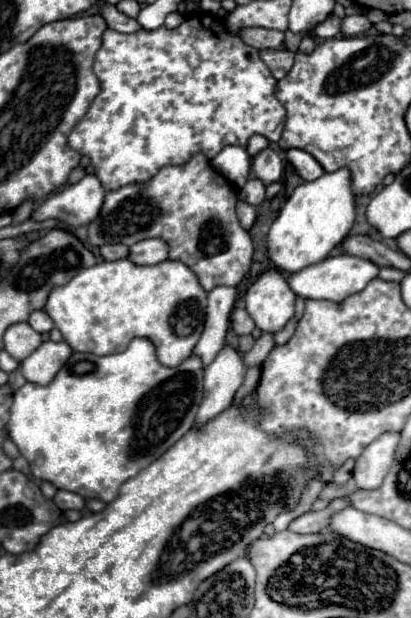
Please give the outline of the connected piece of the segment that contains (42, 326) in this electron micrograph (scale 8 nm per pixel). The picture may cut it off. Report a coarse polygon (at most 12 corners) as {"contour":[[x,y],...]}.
{"contour":[[32,311],[28,323],[38,333],[54,327],[44,311]]}

